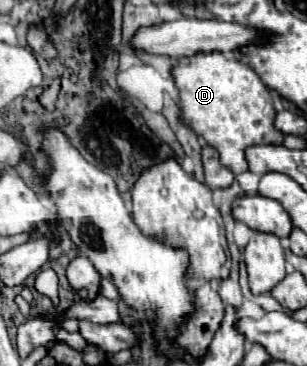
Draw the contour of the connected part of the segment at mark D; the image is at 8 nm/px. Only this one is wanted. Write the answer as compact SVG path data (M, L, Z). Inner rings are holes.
M219 52L197 54L181 58L179 66L173 68L173 76L181 94L183 122L219 152L221 164L233 174L249 170L245 158L245 150L249 146L283 144L285 134L275 128L277 112L273 108L273 94L249 66L229 60Z

